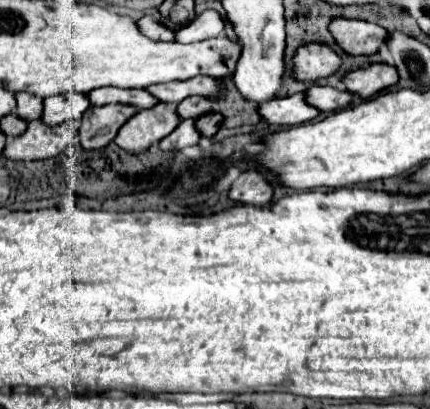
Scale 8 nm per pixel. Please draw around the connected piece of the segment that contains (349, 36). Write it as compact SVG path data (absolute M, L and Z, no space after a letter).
M336 18L330 22L330 32L336 44L352 56L376 54L380 46L388 40L388 32L382 26L362 20Z

